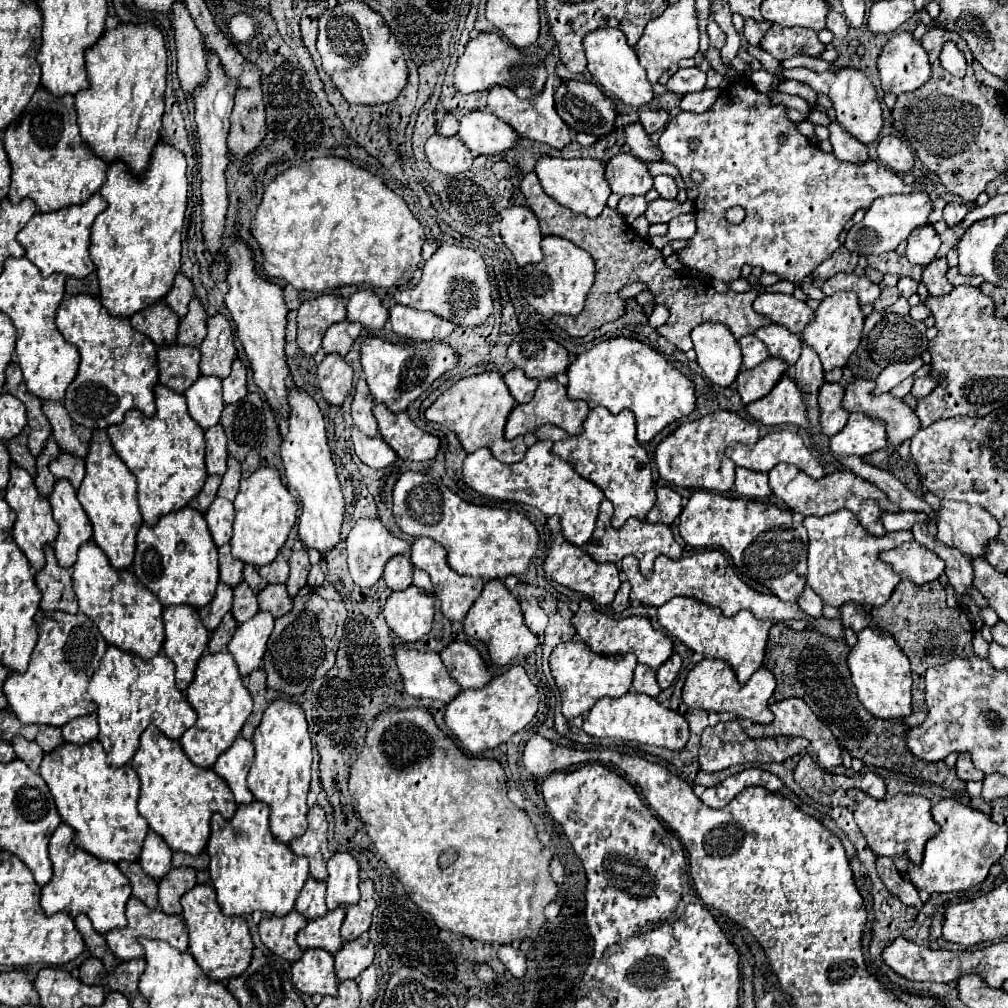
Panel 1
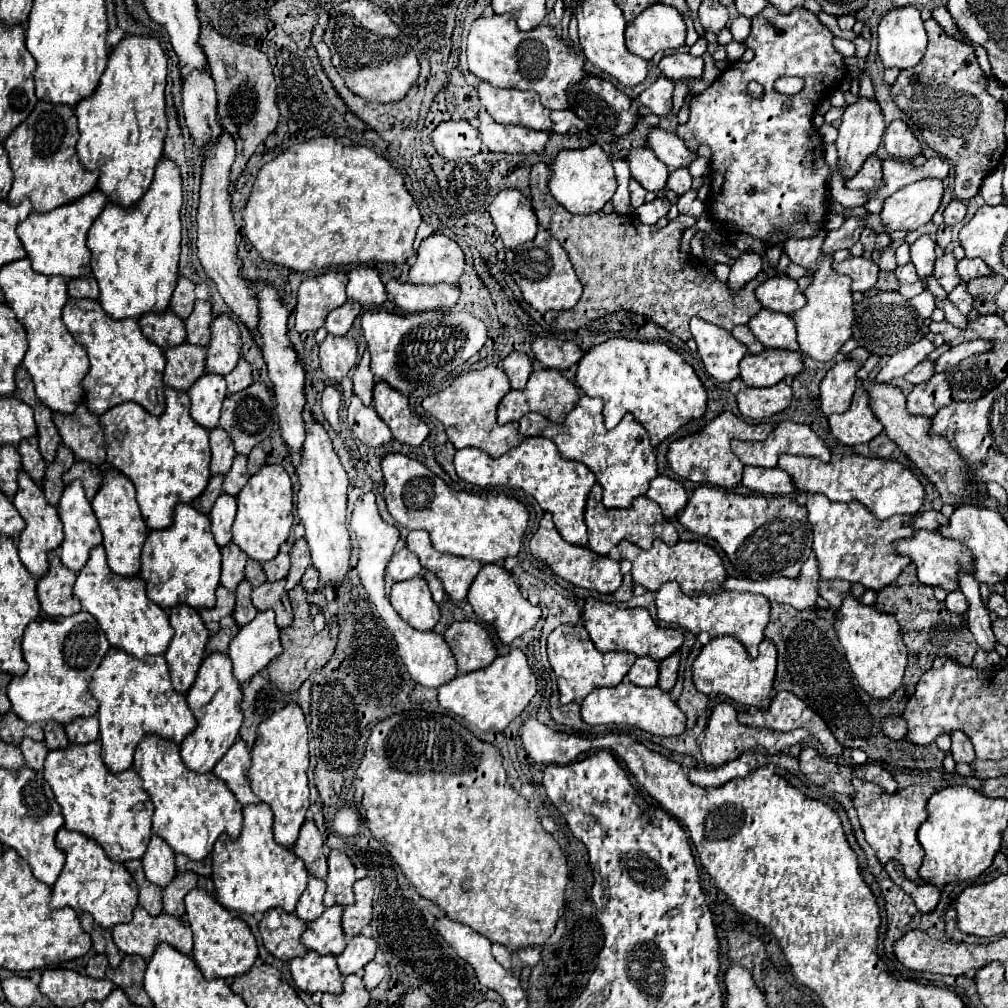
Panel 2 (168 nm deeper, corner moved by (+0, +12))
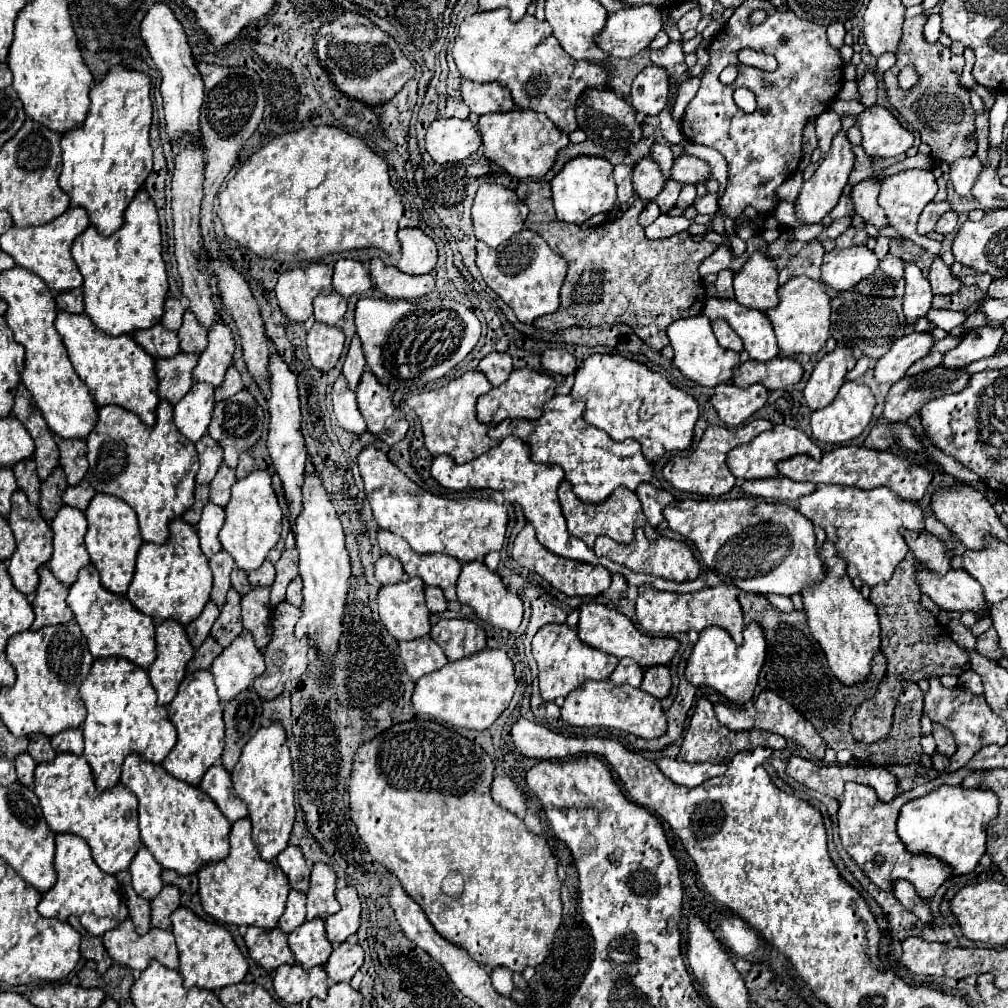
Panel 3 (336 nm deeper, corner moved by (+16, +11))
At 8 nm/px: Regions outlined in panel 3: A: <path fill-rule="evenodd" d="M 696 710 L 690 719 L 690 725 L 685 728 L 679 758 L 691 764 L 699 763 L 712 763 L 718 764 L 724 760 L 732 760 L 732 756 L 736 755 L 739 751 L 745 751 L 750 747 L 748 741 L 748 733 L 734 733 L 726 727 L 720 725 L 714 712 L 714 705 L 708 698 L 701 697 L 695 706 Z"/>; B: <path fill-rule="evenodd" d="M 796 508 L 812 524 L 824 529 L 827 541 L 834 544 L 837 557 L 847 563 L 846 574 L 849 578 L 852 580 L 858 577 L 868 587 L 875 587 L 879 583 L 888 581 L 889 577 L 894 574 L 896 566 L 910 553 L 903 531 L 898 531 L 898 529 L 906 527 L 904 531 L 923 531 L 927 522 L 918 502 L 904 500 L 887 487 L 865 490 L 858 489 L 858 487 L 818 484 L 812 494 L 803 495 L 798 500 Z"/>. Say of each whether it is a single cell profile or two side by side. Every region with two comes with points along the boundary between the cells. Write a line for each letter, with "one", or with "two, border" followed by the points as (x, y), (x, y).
A: one
B: one

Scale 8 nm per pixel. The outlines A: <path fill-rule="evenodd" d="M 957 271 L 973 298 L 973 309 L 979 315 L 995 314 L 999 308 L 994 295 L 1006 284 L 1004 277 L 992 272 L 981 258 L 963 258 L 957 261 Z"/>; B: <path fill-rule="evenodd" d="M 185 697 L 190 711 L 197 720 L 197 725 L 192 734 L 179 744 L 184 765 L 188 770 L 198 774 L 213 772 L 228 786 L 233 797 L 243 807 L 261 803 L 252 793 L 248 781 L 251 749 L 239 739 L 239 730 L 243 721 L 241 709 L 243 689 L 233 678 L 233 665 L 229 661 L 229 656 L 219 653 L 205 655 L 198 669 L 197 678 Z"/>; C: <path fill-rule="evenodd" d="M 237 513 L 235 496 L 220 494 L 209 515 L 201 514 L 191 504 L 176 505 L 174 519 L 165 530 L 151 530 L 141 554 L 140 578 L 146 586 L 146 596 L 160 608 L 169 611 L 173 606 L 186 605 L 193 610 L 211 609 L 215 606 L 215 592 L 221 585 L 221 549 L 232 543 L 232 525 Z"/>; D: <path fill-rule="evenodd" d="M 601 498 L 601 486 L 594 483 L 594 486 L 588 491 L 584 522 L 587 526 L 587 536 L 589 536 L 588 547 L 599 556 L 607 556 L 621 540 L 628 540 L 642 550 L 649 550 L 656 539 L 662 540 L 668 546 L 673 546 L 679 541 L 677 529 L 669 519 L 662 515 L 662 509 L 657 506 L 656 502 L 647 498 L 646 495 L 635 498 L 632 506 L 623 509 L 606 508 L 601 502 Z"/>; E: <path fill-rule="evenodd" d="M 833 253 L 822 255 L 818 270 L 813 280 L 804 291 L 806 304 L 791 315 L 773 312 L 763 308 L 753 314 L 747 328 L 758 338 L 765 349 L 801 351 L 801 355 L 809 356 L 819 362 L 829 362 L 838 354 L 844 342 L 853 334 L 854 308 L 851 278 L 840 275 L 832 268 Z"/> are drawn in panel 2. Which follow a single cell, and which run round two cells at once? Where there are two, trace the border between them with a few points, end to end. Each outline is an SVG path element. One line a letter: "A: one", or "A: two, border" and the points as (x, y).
A: two, border (993, 273), (974, 277), (966, 283)
B: two, border (238, 738), (213, 766), (212, 771)
C: two, border (209, 515), (210, 529), (215, 543), (220, 549)
D: one
E: two, border (791, 315), (791, 320), (796, 329), (796, 340), (799, 350)

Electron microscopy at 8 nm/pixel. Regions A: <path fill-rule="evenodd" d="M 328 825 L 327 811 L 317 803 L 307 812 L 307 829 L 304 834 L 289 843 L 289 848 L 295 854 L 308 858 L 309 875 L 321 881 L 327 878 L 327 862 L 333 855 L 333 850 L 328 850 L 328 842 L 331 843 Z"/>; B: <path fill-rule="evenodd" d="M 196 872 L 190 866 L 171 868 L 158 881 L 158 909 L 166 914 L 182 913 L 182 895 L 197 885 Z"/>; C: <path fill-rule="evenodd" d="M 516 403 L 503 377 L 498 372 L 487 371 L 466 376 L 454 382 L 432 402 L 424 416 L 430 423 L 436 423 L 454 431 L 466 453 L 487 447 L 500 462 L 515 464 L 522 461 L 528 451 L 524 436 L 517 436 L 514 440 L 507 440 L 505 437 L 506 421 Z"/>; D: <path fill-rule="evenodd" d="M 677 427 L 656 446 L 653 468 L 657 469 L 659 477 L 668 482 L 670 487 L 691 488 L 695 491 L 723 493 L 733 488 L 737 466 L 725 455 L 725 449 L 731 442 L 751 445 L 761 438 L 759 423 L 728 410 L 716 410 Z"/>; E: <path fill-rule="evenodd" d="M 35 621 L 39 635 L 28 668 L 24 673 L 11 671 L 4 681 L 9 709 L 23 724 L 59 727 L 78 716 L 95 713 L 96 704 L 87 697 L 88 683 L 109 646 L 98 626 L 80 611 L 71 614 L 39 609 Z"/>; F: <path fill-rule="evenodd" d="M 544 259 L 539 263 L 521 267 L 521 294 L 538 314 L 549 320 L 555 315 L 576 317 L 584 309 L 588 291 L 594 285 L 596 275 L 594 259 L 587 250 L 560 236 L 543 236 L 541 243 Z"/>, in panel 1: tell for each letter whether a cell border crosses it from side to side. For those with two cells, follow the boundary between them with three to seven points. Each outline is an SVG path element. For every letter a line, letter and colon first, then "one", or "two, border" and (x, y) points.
A: one
B: one
C: one
D: one
E: one
F: one

